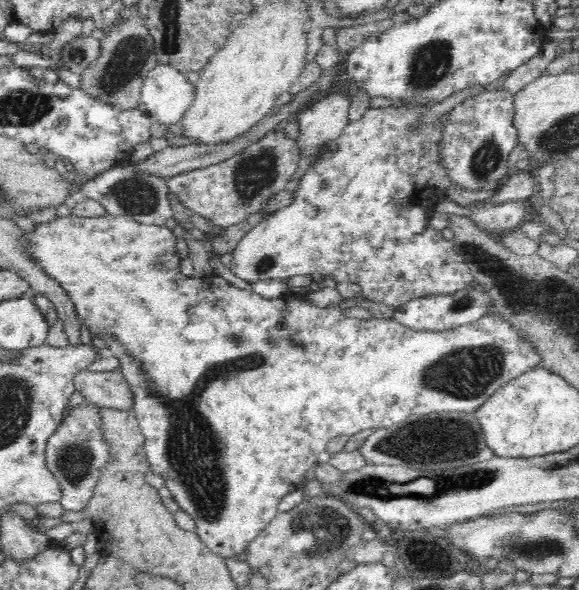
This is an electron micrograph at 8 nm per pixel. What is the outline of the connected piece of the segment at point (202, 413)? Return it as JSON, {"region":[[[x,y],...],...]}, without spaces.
{"region":[[[107,214],[103,217],[94,218],[80,218],[74,215],[67,217],[57,217],[54,220],[36,225],[36,229],[30,233],[25,233],[27,239],[31,241],[31,249],[29,253],[37,259],[37,261],[44,267],[44,270],[53,278],[56,279],[63,289],[70,295],[71,301],[74,302],[75,311],[81,323],[84,323],[88,328],[88,332],[91,335],[97,335],[98,339],[102,339],[110,350],[110,353],[118,357],[120,361],[120,370],[124,379],[130,384],[132,392],[134,392],[134,412],[136,412],[136,419],[138,425],[142,430],[144,436],[146,436],[146,443],[144,449],[146,450],[146,457],[150,462],[150,470],[156,472],[162,477],[166,478],[164,485],[170,490],[172,497],[178,503],[180,509],[186,511],[188,515],[195,521],[196,532],[199,538],[212,553],[219,555],[224,558],[232,558],[240,555],[244,555],[248,545],[252,543],[260,535],[261,532],[266,529],[269,521],[272,521],[273,517],[276,517],[278,511],[278,503],[282,497],[292,493],[298,487],[303,488],[305,482],[305,474],[316,465],[315,461],[317,455],[327,449],[328,443],[333,437],[336,436],[353,436],[356,435],[362,429],[382,429],[392,427],[397,423],[402,423],[405,419],[408,419],[410,415],[430,415],[432,413],[475,413],[475,411],[497,390],[500,389],[504,384],[512,381],[515,377],[526,373],[527,371],[541,368],[543,363],[543,357],[540,353],[537,353],[535,345],[532,345],[532,341],[524,341],[522,333],[516,331],[512,327],[510,321],[506,319],[496,319],[496,315],[488,315],[488,317],[480,317],[472,323],[461,325],[449,330],[444,331],[432,331],[432,330],[417,330],[409,328],[408,326],[402,325],[399,321],[396,321],[393,317],[390,319],[384,319],[379,317],[376,313],[368,319],[366,318],[352,318],[346,317],[342,313],[342,309],[336,306],[319,306],[314,304],[312,300],[306,299],[302,294],[296,296],[295,299],[282,299],[278,298],[264,298],[248,289],[240,289],[240,287],[234,287],[232,281],[225,281],[224,277],[218,277],[212,275],[210,277],[186,277],[180,270],[180,261],[182,257],[179,255],[177,247],[177,237],[174,234],[175,230],[172,231],[165,226],[156,225],[143,225],[136,221],[127,219],[126,217],[113,217]]]}

